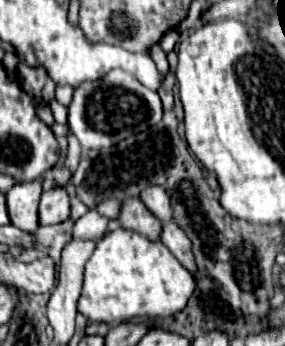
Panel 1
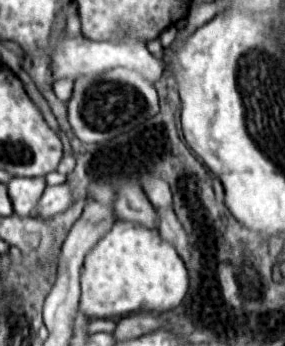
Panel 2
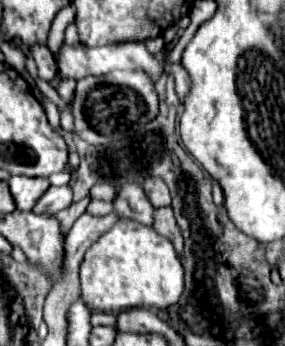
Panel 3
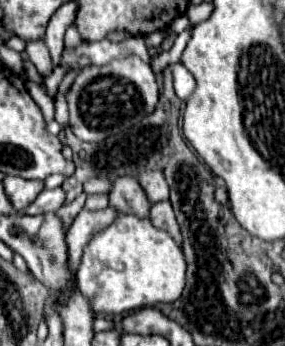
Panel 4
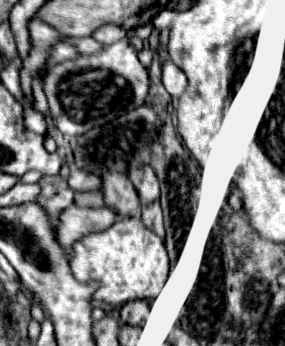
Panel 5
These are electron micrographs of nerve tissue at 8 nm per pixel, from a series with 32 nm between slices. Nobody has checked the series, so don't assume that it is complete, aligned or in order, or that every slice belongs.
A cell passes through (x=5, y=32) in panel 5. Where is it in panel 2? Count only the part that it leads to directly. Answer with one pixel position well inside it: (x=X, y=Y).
(x=41, y=73)

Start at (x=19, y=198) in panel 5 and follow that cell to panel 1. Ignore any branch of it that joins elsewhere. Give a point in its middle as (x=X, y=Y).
(x=54, y=206)

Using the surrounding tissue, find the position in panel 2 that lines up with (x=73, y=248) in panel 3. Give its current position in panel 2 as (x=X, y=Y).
(x=71, y=251)

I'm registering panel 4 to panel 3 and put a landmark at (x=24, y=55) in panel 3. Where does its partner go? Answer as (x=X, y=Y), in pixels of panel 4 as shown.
(x=21, y=56)

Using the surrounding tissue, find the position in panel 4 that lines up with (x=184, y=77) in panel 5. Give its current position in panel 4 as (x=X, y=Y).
(x=195, y=82)

